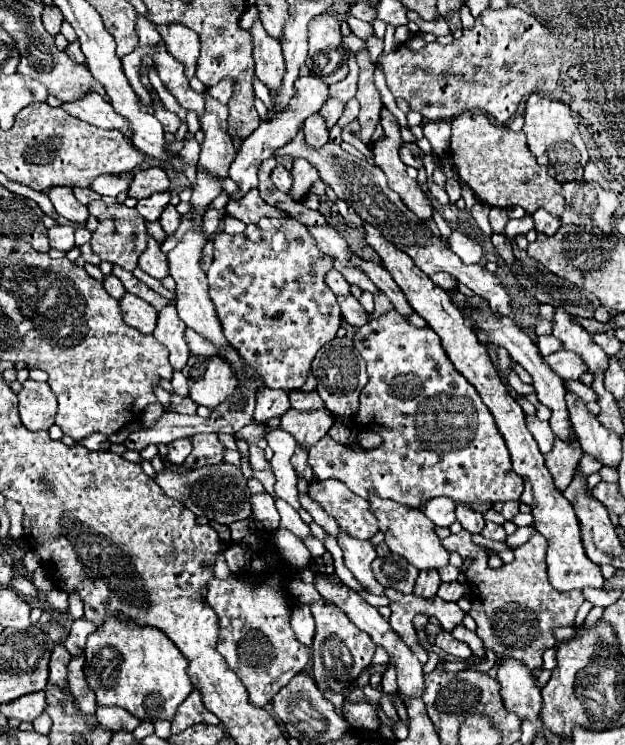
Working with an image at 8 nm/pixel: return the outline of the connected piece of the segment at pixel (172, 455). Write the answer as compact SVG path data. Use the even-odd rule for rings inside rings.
M175 439L175 441L167 443L167 459L171 463L177 463L177 465L183 463L185 457L189 455L189 451L191 451L189 439Z

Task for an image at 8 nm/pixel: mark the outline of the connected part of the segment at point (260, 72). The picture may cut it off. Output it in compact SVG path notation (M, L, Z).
M261 21L253 23L251 35L253 35L255 75L271 91L271 95L275 95L275 91L279 91L279 87L283 83L283 71L285 71L281 45L279 45L279 41L271 39L265 33Z

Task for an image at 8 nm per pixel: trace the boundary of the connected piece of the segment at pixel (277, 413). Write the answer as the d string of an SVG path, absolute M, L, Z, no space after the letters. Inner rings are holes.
M261 387L257 391L257 405L255 405L253 419L265 423L271 417L281 417L289 407L291 405L285 391L271 391L267 387Z

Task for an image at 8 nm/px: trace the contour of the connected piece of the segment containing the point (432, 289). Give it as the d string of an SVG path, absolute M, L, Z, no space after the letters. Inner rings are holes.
M365 223L365 233L367 233L367 237L365 237L367 243L377 251L377 255L383 261L383 267L391 273L391 277L395 279L399 289L405 293L413 311L419 313L427 321L427 325L441 337L443 349L445 349L447 357L451 359L451 363L461 371L463 377L467 377L473 383L473 387L479 391L483 403L489 407L491 415L495 417L497 429L507 443L507 449L509 449L509 455L511 455L511 461L513 461L513 471L517 475L521 475L523 481L525 481L525 491L523 491L519 501L527 503L533 509L531 511L533 517L535 517L533 525L549 543L549 547L547 547L549 583L557 591L603 587L605 579L599 571L599 565L591 563L591 559L587 559L587 555L583 551L581 529L579 529L575 511L573 511L571 503L567 503L563 493L557 491L557 487L553 485L551 473L545 467L543 453L539 451L533 435L527 431L525 413L523 413L521 405L507 393L507 387L501 383L501 377L499 377L499 373L497 373L497 369L495 369L495 365L493 365L493 361L487 353L487 347L483 343L479 343L473 327L467 323L467 319L461 315L461 311L455 309L447 291L437 287L423 271L419 271L419 267L415 267L415 263L411 263L409 255L399 251L375 227L371 227L367 223Z

